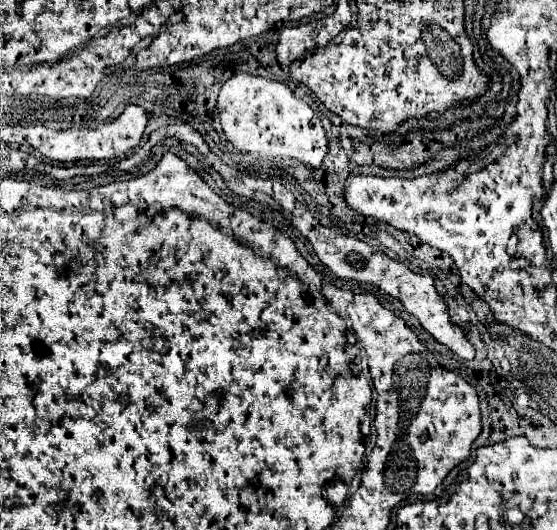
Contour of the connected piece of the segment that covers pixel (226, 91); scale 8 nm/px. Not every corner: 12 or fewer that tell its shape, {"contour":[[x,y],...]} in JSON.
{"contour":[[223,83],[215,113],[255,159],[321,167],[317,111],[285,83]]}

